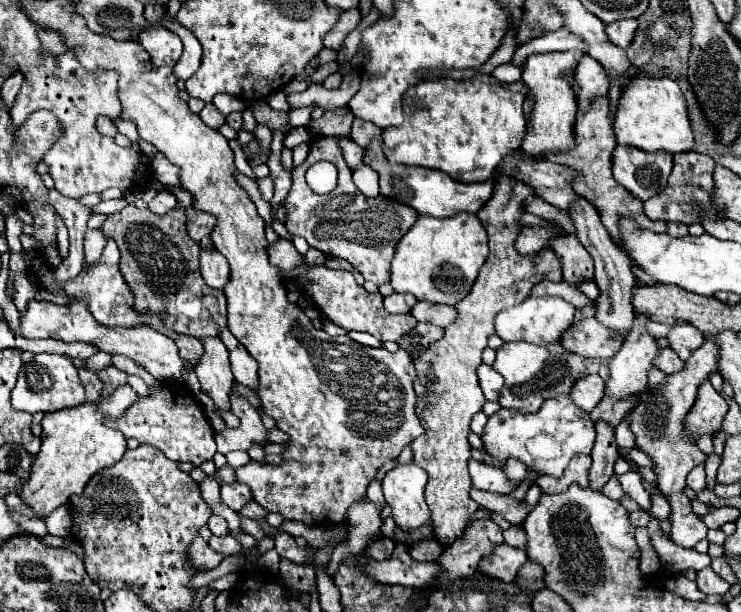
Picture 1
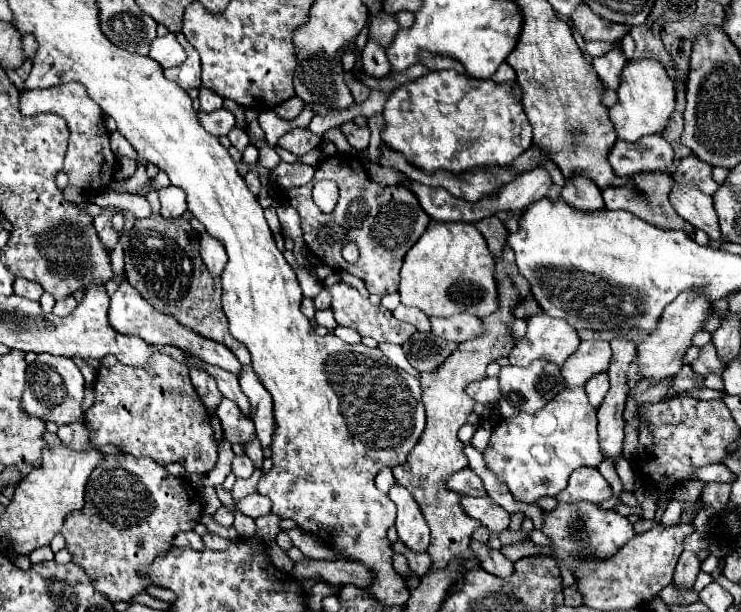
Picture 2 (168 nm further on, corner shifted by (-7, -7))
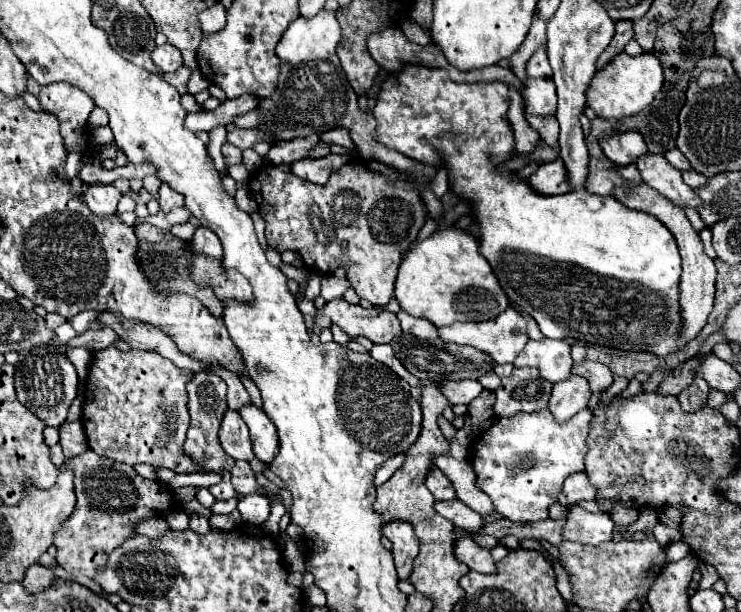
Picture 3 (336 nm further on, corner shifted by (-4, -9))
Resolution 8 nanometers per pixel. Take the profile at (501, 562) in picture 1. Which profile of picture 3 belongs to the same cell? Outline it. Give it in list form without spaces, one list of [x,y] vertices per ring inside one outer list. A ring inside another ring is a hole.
[[[464,534],[462,538],[458,538],[454,542],[454,556],[460,560],[460,562],[466,562],[466,566],[474,572],[480,572],[480,574],[494,574],[496,572],[496,564],[490,556],[488,550],[482,550],[470,534]]]

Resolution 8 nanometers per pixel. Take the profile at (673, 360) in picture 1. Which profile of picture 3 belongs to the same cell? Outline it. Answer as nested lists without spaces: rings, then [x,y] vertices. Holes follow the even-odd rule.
[[[696,378],[692,386],[688,386],[686,390],[682,390],[682,394],[678,394],[678,400],[680,400],[682,410],[694,412],[694,410],[700,410],[706,404],[708,394],[710,394],[710,386],[706,384],[706,380]]]

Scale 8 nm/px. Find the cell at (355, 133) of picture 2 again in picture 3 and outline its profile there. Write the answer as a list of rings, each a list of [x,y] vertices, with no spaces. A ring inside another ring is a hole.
[[[330,130],[330,132],[320,136],[320,142],[324,142],[324,144],[340,144],[340,146],[354,148],[354,142],[352,142],[350,134],[346,134],[346,130]]]

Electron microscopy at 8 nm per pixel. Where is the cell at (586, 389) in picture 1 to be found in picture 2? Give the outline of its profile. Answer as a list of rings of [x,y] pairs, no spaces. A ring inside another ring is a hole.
[[[599,372],[597,376],[589,378],[589,382],[585,384],[585,390],[587,390],[587,396],[589,396],[589,404],[593,408],[599,408],[607,390],[609,390],[609,376],[607,372]]]

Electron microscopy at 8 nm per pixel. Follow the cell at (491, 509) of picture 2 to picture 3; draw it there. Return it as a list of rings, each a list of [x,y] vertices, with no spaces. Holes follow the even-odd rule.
[[[446,500],[446,502],[434,502],[434,510],[444,516],[446,520],[450,520],[456,528],[468,530],[468,532],[478,532],[478,528],[482,528],[484,518],[478,516],[474,510],[466,508],[460,500]]]

